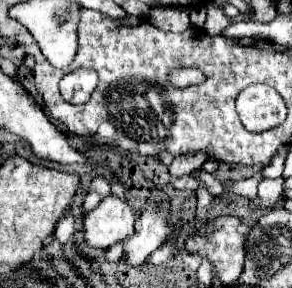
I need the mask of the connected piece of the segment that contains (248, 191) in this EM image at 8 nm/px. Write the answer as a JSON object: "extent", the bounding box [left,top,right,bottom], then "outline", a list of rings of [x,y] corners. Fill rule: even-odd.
{"extent":[225,173,261,199],"outline":[[[255,173],[253,177],[249,179],[241,179],[241,181],[231,181],[227,179],[225,181],[225,187],[229,193],[233,195],[239,195],[239,197],[245,197],[245,199],[255,199],[257,197],[257,183],[261,181],[261,173]]]}

